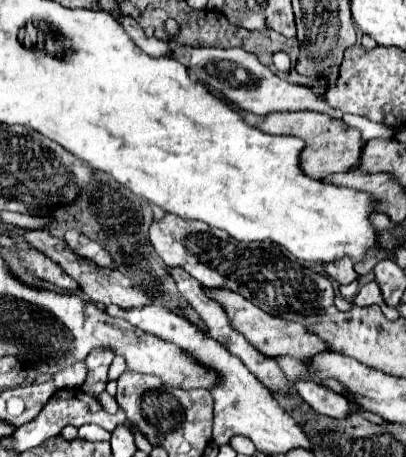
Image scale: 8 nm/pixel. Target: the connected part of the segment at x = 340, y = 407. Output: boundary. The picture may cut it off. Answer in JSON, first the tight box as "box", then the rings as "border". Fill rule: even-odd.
{"box":[294,380,348,418],"border":[[[296,380],[294,388],[318,414],[324,414],[330,418],[348,416],[348,400],[344,400],[342,394],[312,380]]]}

